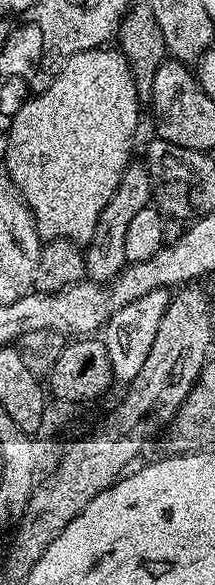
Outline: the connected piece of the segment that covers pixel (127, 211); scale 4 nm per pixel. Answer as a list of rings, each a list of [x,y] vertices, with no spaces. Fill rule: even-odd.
[[[131,163],[127,165],[112,199],[108,199],[108,207],[104,207],[104,211],[100,211],[100,219],[96,219],[96,227],[90,244],[84,249],[89,280],[109,283],[126,268],[128,262],[124,255],[124,238],[128,232],[128,226],[132,224],[132,218],[141,209],[147,208],[151,201],[150,180],[145,164]]]

